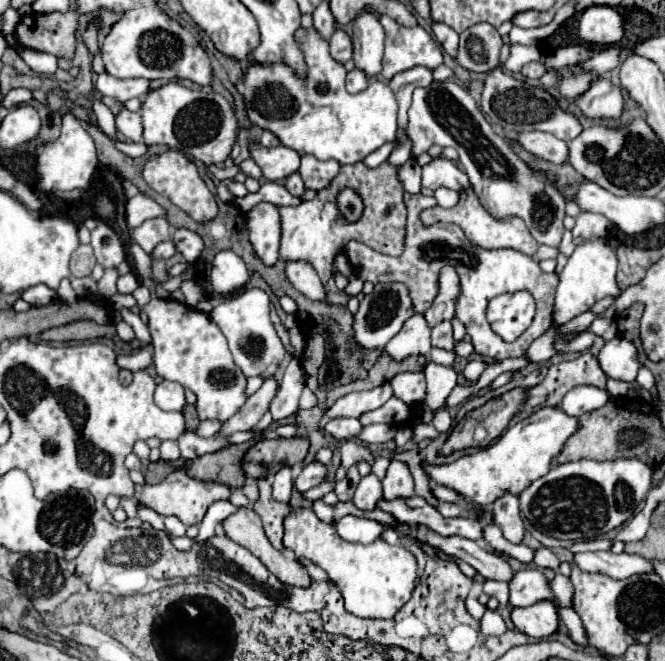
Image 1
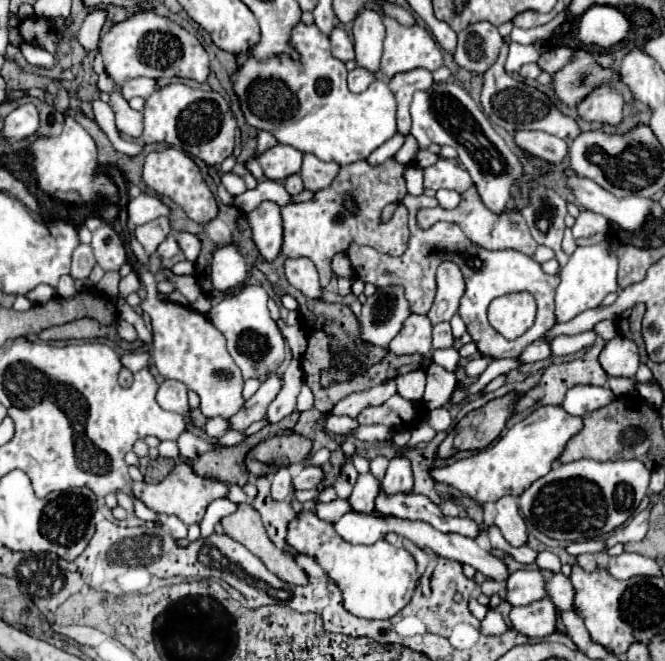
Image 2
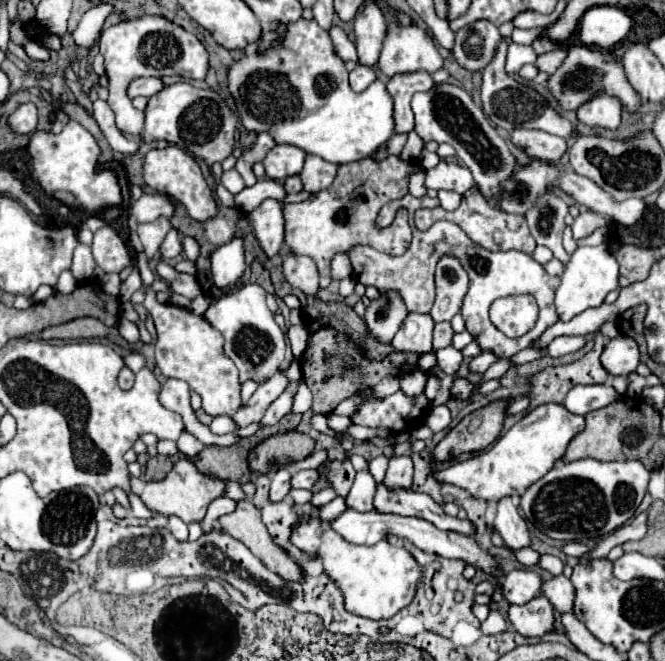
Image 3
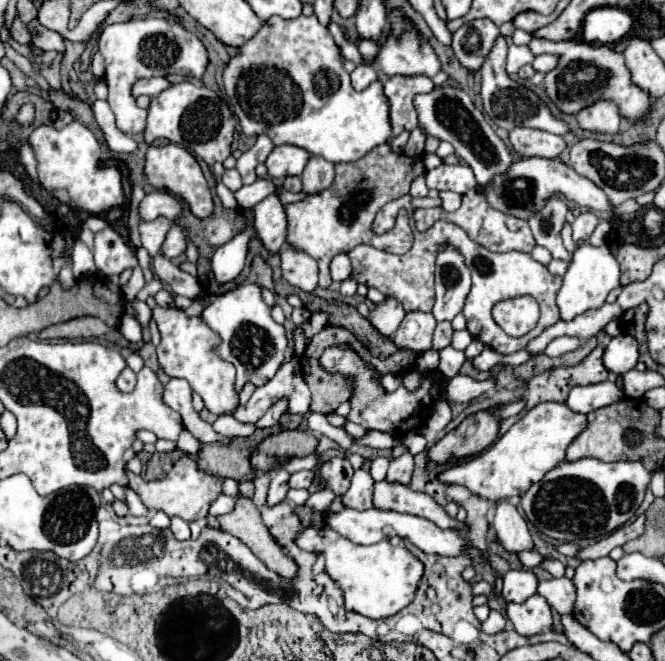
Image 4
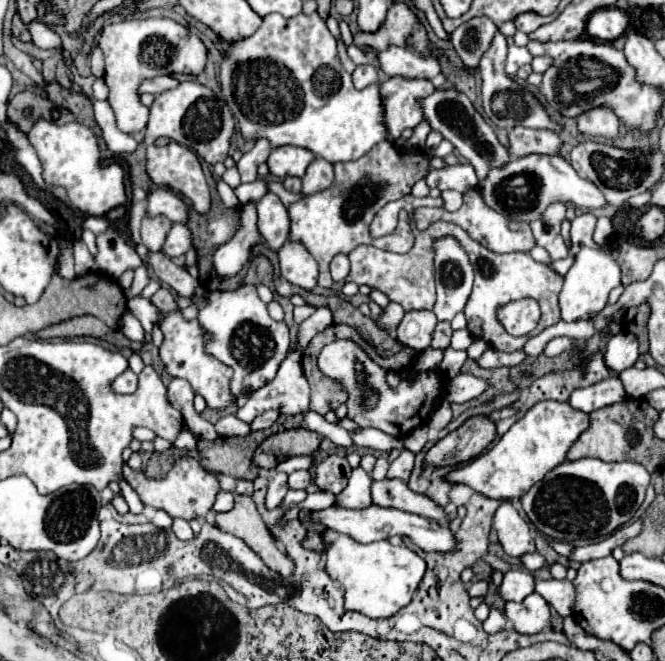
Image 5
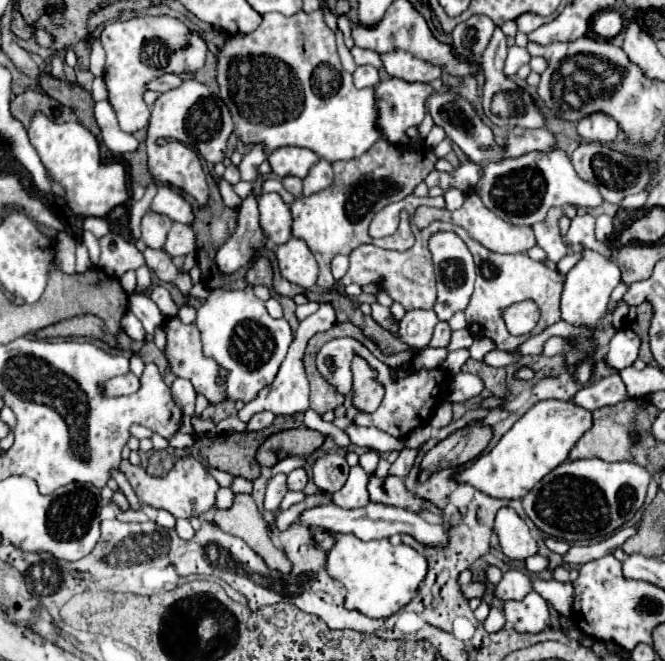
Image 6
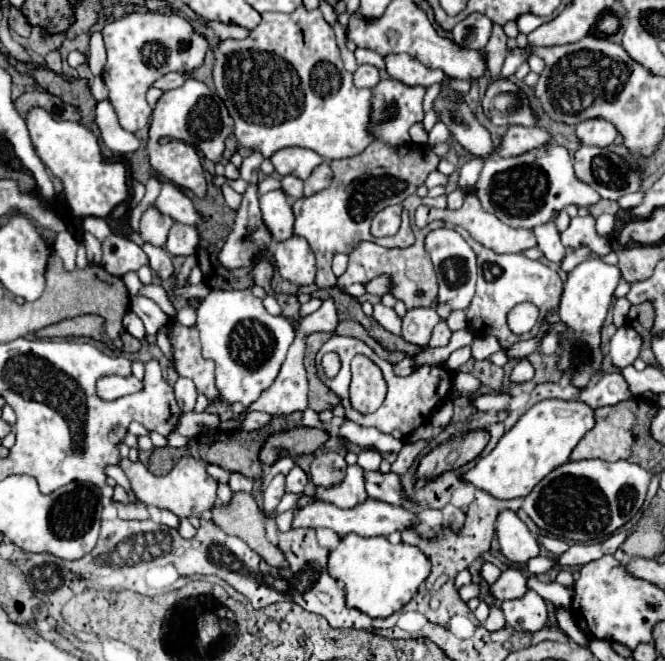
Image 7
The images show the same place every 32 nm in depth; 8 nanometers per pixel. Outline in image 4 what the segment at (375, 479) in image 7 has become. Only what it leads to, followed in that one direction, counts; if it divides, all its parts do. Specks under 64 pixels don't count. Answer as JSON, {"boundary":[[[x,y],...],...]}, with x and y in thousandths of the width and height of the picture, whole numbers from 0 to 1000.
{"boundary":[[[583,726],[562,732],[562,766],[574,772],[595,772],[608,778],[635,781],[650,787],[662,799],[689,799],[698,802],[695,790],[677,784],[665,766],[659,766],[644,747],[623,744],[608,732],[583,732]]]}

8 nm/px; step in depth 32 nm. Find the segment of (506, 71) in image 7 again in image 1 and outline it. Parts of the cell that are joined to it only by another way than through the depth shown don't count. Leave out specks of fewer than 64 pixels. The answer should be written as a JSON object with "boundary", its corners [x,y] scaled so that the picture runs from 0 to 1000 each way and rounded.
{"boundary":[[[767,67],[767,85],[761,91],[764,109],[782,109],[782,103],[794,94],[812,91],[812,76],[806,70],[785,70],[785,67]]]}

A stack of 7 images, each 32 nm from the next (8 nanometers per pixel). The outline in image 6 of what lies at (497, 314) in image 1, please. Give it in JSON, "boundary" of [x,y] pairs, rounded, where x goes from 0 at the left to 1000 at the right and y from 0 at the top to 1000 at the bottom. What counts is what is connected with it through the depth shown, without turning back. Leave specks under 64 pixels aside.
{"boundary":[[[797,454],[770,460],[767,466],[761,466],[758,487],[761,487],[764,502],[773,508],[794,505],[797,502]]]}

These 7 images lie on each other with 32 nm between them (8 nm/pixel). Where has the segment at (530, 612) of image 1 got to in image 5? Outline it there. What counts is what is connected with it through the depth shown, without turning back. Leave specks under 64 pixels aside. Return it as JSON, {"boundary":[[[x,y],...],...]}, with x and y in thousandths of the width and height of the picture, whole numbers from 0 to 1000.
{"boundary":[[[806,896],[785,911],[761,911],[758,929],[782,959],[809,959],[827,947],[827,917]]]}

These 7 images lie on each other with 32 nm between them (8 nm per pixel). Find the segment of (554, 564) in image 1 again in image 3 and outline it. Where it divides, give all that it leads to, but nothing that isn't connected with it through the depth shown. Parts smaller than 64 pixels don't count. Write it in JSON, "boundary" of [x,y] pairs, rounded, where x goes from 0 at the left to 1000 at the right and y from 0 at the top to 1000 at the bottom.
{"boundary":[[[818,838],[818,841],[812,844],[809,856],[818,859],[818,862],[824,862],[830,871],[842,871],[845,862],[848,862],[848,850],[845,850],[842,844],[836,844],[836,841],[827,841],[827,838]]]}

